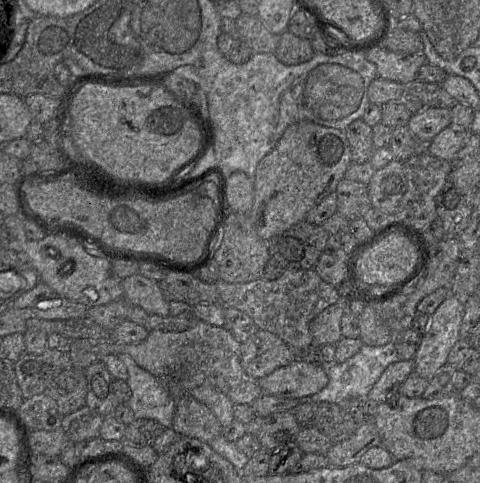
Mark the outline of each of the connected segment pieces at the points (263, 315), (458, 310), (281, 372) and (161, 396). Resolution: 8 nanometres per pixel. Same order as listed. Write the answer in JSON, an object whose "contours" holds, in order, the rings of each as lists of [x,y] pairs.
{"contours":[[[[285,269],[277,279],[259,278],[246,283],[228,283],[218,279],[215,285],[221,304],[246,313],[258,329],[280,337],[295,358],[305,358],[312,346],[311,321],[339,300],[336,287],[325,282],[314,269]]],[[[450,294],[430,315],[430,323],[413,357],[413,373],[430,380],[446,364],[452,347],[460,340],[464,299]]],[[[294,359],[259,379],[258,383],[265,394],[280,398],[310,399],[327,385],[328,375],[321,363]]],[[[119,354],[118,357],[127,368],[126,382],[131,390],[131,397],[126,404],[135,418],[152,419],[164,428],[172,427],[176,401],[163,383],[138,366],[129,355]]]]}

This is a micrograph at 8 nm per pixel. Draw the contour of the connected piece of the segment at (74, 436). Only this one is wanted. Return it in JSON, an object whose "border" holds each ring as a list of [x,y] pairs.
{"border":[[[86,405],[64,415],[61,428],[70,443],[78,443],[99,436],[104,417],[92,411]]]}

